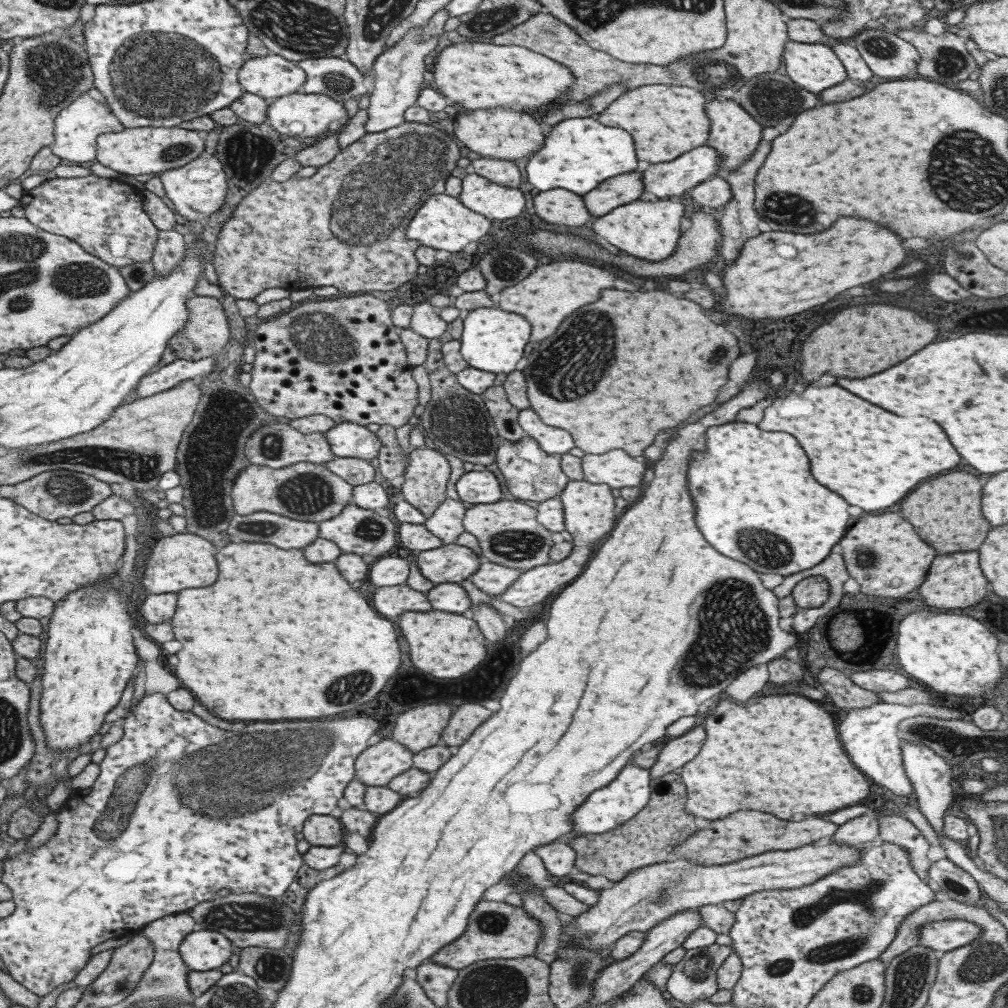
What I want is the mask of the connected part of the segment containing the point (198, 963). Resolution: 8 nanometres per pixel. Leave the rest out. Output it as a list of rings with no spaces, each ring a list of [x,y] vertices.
[[[195,929],[180,942],[178,953],[188,970],[218,969],[228,962],[231,943],[219,932]]]

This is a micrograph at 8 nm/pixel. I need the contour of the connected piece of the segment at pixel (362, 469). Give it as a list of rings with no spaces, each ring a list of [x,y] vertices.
[[[333,457],[323,464],[334,475],[342,478],[347,484],[359,486],[367,484],[375,476],[375,468],[369,464],[369,460],[357,457]]]

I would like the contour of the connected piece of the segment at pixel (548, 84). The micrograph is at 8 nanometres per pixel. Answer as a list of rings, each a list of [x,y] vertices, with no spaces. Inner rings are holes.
[[[465,41],[443,46],[429,68],[428,83],[465,110],[499,106],[519,112],[564,101],[573,74],[558,62],[528,48]]]

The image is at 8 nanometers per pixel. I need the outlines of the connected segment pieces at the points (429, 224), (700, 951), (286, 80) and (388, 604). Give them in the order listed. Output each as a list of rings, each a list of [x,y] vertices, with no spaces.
[[[439,193],[431,196],[416,210],[416,213],[411,217],[405,228],[405,237],[435,250],[460,252],[465,244],[481,240],[481,236],[489,234],[487,230],[491,227],[491,222],[485,216],[465,208],[464,205],[460,204],[458,198],[452,198],[451,196],[446,196],[445,193]]]
[[[716,943],[686,950],[671,968],[665,984],[667,992],[683,1004],[709,998],[718,990],[716,970],[730,952],[731,948]]]
[[[279,54],[246,58],[237,71],[237,80],[243,91],[260,96],[267,104],[299,91],[305,83],[305,72],[293,61]]]
[[[409,586],[378,587],[373,594],[373,608],[387,618],[399,616],[401,612],[427,612],[432,609],[426,594]]]

